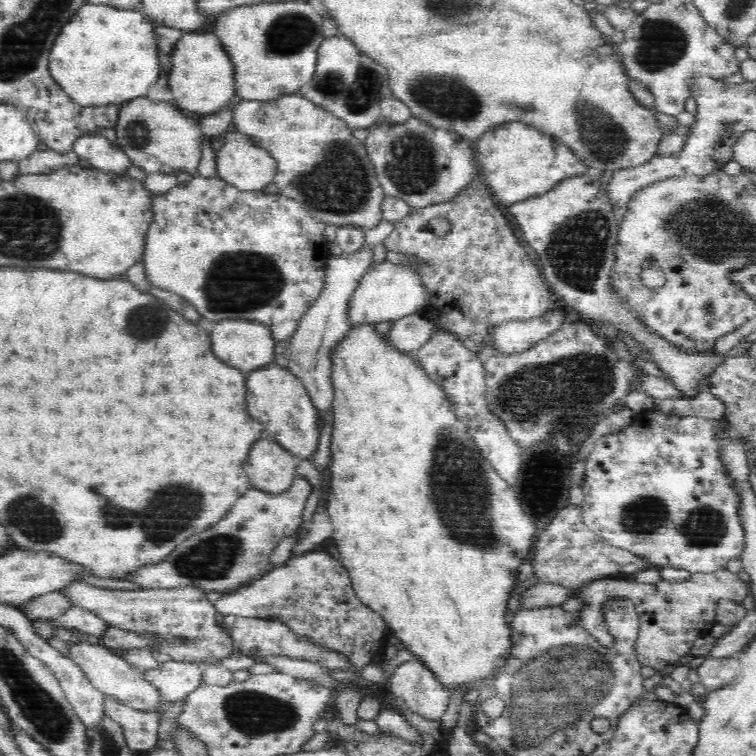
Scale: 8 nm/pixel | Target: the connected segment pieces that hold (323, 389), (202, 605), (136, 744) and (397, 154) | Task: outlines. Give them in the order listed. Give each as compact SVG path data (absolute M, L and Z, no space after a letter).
M365 245L360 252L329 256L325 262L325 287L318 300L311 303L310 308L302 315L298 328L291 336L288 350L289 365L287 368L307 389L312 402L319 412L320 426L323 412L331 406L333 401L333 384L331 370L333 367L332 355L334 348L341 344L350 330L347 324L347 300L356 288L358 279L370 268L372 264L372 249Z
M84 581L72 582L59 593L77 607L84 608L106 623L118 625L134 632L160 635L162 644L154 648L168 654L170 660L198 663L204 667L234 652L233 642L225 628L217 624L215 604L206 598L206 591L197 585L182 588L152 588L136 591L108 590L89 586Z
M105 695L103 701L105 716L121 729L128 748L132 751L149 751L157 746L159 714L134 710L112 695Z
M412 116L402 124L388 124L385 121L374 124L368 128L363 145L385 194L402 199L409 207L422 208L445 202L478 177L472 142L455 132L432 128L427 122Z

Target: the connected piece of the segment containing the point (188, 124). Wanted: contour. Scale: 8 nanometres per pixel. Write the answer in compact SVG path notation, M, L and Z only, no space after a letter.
M140 98L124 103L119 107L118 124L115 126L117 137L114 143L146 174L197 174L202 146L205 138L198 122L186 118L170 104L156 104L152 100Z

